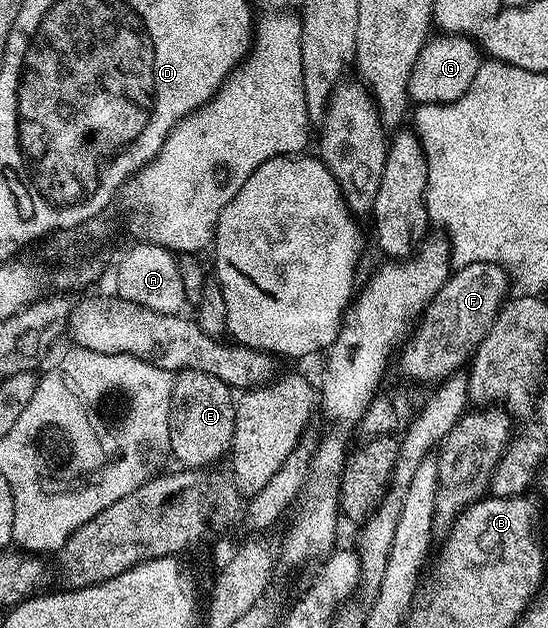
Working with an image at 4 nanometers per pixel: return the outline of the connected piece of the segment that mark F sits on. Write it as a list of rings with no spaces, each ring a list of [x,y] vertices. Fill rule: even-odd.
[[[470,263],[459,266],[440,288],[438,295],[434,295],[419,318],[420,327],[417,331],[415,328],[411,339],[403,346],[404,354],[403,349],[399,354],[401,371],[410,380],[429,387],[452,373],[461,372],[471,362],[482,339],[486,339],[498,311],[509,297],[510,278],[508,270],[501,265]]]

